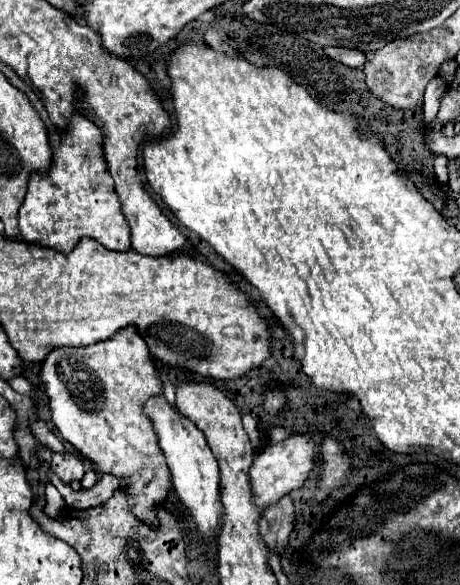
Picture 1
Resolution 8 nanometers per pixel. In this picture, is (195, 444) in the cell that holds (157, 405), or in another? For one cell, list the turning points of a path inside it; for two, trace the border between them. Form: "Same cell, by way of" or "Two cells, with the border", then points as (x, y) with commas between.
Same cell, by way of (173, 444)

